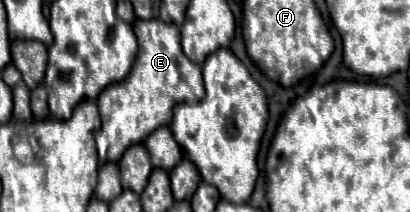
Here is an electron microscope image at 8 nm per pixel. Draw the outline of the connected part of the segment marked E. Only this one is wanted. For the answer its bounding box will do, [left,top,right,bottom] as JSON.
[94,20,204,166]

